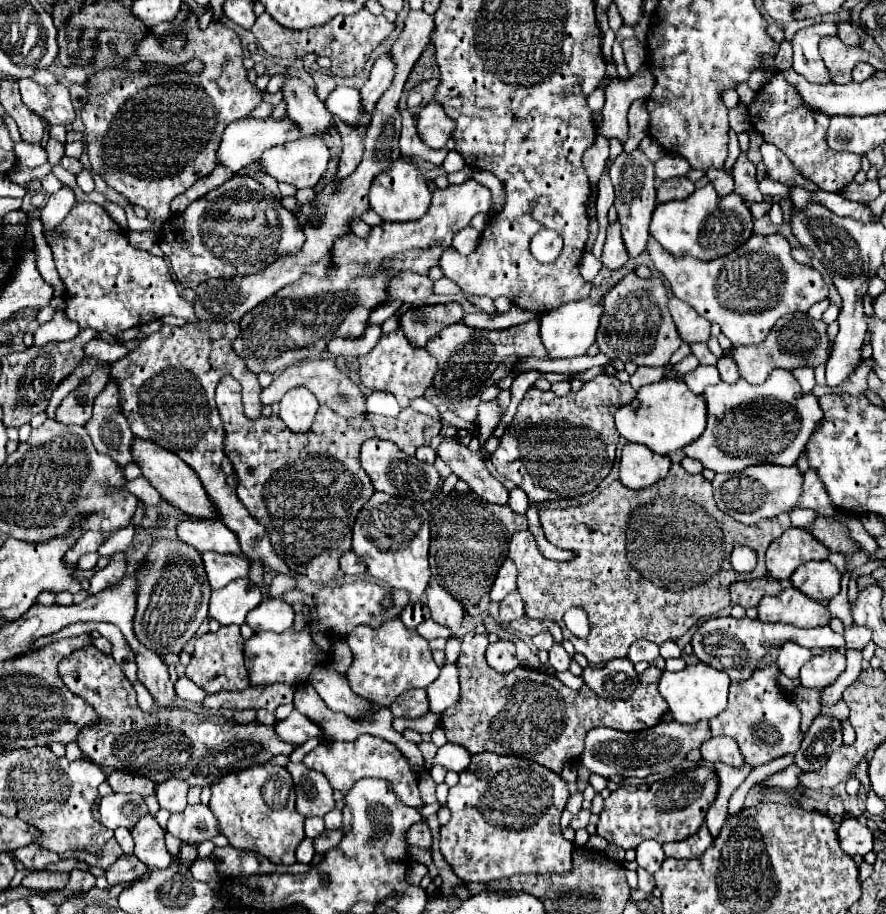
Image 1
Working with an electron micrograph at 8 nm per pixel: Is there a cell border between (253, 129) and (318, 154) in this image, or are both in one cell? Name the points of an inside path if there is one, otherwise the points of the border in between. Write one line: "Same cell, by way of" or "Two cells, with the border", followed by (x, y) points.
Two cells, with the border (259, 161), (265, 150), (269, 150), (273, 146), (285, 144), (285, 142), (292, 142), (300, 137)

